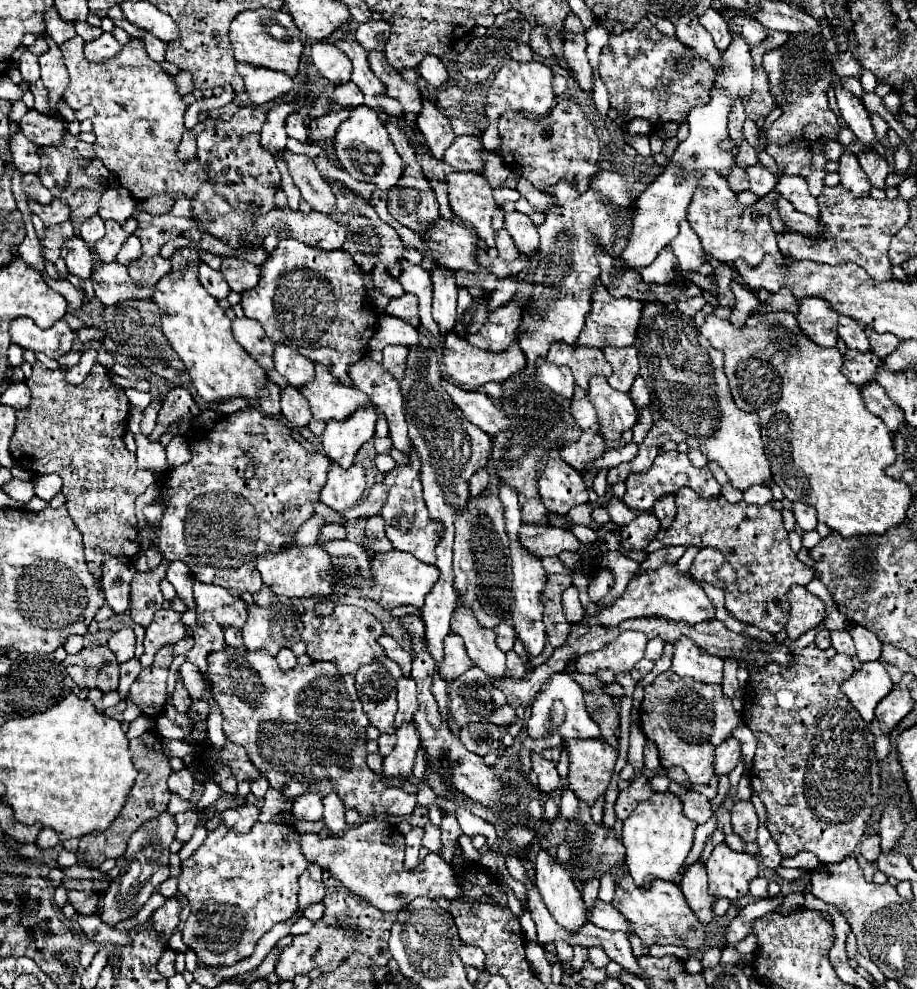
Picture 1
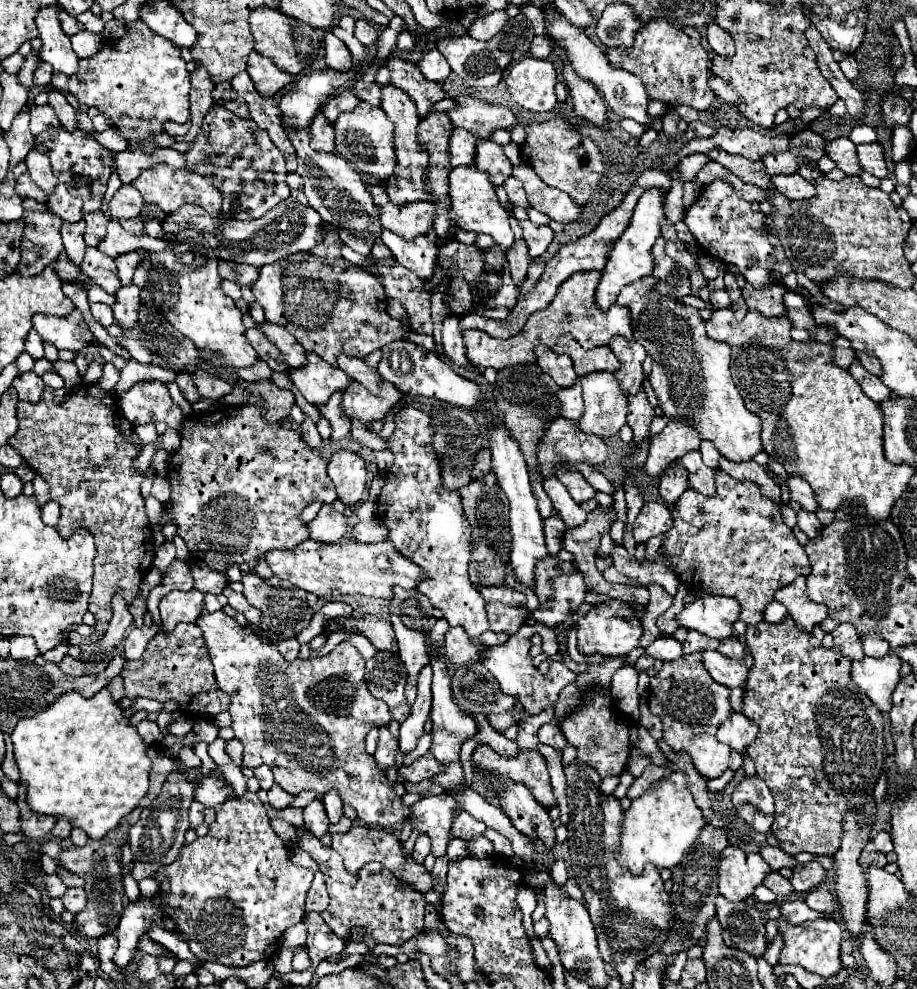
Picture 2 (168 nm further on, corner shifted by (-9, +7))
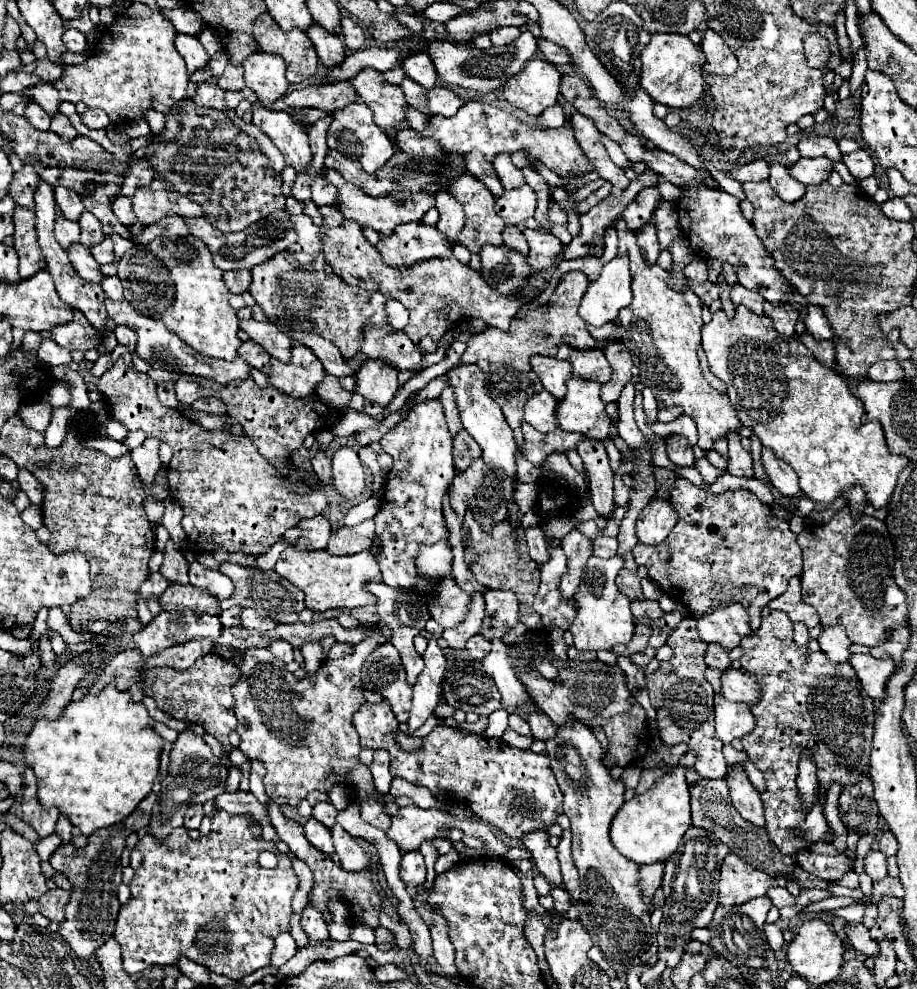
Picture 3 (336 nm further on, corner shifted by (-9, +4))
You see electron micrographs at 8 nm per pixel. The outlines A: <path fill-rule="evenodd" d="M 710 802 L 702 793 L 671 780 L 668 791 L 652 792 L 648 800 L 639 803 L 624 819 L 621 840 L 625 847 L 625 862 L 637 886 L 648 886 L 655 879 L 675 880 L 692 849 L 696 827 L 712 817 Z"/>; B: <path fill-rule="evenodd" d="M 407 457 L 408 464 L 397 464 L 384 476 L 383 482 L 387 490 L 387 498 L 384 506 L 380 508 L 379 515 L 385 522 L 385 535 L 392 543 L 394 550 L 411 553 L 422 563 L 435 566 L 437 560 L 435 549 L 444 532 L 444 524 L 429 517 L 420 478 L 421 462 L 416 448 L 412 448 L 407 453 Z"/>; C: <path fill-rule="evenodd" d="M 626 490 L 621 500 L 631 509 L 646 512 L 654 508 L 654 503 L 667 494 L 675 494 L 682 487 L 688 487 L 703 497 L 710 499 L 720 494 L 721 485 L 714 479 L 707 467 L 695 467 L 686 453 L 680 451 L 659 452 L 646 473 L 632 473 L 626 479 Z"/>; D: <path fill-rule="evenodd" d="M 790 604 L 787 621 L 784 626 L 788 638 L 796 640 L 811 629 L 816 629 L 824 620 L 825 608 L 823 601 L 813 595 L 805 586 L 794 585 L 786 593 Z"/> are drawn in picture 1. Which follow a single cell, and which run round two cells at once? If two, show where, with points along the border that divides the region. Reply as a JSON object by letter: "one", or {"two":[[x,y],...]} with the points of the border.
{"A":{"two":[[667,791],[672,792],[678,797],[682,811],[691,820],[695,820],[698,823]]},"B":"one","C":"one","D":"one"}

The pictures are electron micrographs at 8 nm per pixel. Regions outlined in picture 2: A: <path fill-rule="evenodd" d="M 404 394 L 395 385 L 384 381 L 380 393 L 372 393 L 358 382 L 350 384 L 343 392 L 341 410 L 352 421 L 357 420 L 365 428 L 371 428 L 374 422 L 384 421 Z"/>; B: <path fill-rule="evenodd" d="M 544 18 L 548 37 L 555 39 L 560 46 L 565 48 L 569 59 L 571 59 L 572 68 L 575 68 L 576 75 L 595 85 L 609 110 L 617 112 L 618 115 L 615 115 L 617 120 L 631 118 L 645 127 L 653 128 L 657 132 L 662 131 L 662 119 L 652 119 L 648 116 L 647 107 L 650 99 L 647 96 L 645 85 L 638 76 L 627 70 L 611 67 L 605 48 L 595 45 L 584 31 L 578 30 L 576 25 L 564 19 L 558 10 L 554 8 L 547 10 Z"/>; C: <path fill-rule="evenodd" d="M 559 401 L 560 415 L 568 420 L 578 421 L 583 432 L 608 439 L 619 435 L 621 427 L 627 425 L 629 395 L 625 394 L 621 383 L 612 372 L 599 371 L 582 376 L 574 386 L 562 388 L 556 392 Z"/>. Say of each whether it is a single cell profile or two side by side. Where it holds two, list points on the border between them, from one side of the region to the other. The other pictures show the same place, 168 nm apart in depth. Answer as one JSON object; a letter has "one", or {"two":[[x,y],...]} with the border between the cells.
{"A":"one","B":"one","C":{"two":[[579,380],[583,413],[578,420]]}}

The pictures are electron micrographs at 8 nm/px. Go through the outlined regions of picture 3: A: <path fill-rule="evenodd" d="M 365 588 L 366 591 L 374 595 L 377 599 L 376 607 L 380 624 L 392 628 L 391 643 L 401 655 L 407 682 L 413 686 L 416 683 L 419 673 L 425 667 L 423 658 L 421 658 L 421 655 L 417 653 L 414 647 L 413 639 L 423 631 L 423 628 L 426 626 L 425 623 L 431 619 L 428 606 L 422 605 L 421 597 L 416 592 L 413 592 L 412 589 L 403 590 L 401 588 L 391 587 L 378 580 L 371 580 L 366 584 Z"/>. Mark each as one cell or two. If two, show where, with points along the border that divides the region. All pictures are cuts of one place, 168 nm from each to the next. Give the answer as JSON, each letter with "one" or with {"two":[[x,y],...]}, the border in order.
{"A":"one"}

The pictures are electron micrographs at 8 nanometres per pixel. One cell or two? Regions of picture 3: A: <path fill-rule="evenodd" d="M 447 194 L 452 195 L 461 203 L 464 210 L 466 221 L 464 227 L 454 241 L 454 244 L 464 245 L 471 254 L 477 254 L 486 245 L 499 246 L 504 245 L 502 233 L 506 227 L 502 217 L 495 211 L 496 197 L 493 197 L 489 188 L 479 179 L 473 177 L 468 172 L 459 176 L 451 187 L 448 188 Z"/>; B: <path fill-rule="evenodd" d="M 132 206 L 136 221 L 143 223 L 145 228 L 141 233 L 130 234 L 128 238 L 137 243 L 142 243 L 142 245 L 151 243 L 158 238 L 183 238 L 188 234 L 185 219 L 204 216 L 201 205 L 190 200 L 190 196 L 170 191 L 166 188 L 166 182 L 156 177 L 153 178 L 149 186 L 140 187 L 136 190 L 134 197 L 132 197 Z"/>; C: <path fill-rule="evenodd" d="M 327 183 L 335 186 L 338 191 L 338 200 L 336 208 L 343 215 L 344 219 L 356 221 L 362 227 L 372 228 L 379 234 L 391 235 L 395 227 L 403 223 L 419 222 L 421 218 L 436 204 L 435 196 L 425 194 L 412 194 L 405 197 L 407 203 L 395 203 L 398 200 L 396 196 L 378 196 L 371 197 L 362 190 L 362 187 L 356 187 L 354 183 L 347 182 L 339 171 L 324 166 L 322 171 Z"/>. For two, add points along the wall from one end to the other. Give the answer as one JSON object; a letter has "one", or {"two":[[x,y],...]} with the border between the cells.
{"A":"one","B":{"two":[[185,218],[178,214],[170,214],[145,226]]},"C":"one"}

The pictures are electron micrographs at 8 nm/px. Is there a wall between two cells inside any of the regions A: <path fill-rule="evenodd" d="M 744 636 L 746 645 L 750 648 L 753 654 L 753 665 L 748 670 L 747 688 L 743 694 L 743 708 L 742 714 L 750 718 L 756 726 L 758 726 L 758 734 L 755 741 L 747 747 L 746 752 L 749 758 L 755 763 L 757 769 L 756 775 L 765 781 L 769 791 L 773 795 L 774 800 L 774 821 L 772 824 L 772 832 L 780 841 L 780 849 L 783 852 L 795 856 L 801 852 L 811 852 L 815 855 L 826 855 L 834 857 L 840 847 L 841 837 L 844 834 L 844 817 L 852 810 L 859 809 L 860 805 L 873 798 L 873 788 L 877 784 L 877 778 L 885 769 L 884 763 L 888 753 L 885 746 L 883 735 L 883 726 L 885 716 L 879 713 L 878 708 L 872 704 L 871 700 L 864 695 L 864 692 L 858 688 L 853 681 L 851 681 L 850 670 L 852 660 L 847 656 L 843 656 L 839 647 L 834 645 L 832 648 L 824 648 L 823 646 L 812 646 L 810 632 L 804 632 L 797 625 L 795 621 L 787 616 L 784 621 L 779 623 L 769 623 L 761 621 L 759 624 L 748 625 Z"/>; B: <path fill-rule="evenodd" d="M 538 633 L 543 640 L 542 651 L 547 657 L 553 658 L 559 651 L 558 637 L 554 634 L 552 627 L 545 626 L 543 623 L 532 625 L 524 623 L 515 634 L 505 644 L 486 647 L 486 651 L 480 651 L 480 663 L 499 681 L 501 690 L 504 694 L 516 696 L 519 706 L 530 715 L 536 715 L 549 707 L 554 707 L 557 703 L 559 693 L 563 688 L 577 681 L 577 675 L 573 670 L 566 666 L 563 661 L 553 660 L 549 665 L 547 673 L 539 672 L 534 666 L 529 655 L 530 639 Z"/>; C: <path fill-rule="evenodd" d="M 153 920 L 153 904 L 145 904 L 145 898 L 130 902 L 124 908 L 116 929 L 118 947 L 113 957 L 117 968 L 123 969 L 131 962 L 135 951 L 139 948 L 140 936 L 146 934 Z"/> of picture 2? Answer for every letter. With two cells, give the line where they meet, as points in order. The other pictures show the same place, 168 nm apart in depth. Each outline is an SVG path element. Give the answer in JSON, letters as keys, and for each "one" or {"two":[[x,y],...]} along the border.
{"A":"one","B":"one","C":"one"}

